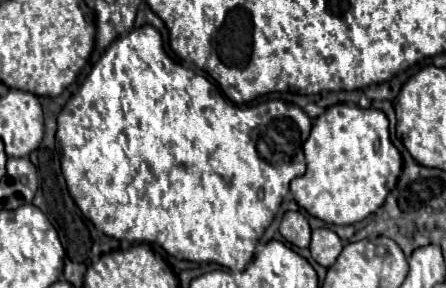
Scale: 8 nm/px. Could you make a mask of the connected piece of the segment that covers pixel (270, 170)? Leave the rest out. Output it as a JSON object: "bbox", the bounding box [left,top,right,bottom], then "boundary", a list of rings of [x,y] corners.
{"bbox":[58,26,312,270],"boundary":[[[142,26],[138,30],[130,30],[124,36],[118,36],[108,50],[102,54],[102,58],[96,62],[94,70],[88,74],[84,84],[80,86],[78,94],[72,96],[62,112],[58,114],[58,150],[60,150],[60,164],[62,174],[68,184],[68,192],[82,210],[82,214],[106,236],[112,236],[116,240],[130,240],[130,242],[150,242],[162,246],[168,254],[172,254],[178,260],[190,260],[190,262],[216,262],[220,266],[226,266],[230,270],[244,270],[246,264],[252,260],[256,244],[264,230],[274,220],[274,214],[278,212],[278,206],[282,198],[288,192],[288,186],[292,178],[302,176],[306,170],[302,146],[310,134],[312,120],[310,116],[296,104],[284,102],[284,100],[266,100],[258,104],[234,104],[228,98],[222,96],[220,88],[212,84],[206,76],[196,74],[194,70],[178,64],[172,60],[162,44],[162,36],[154,26]]]}

